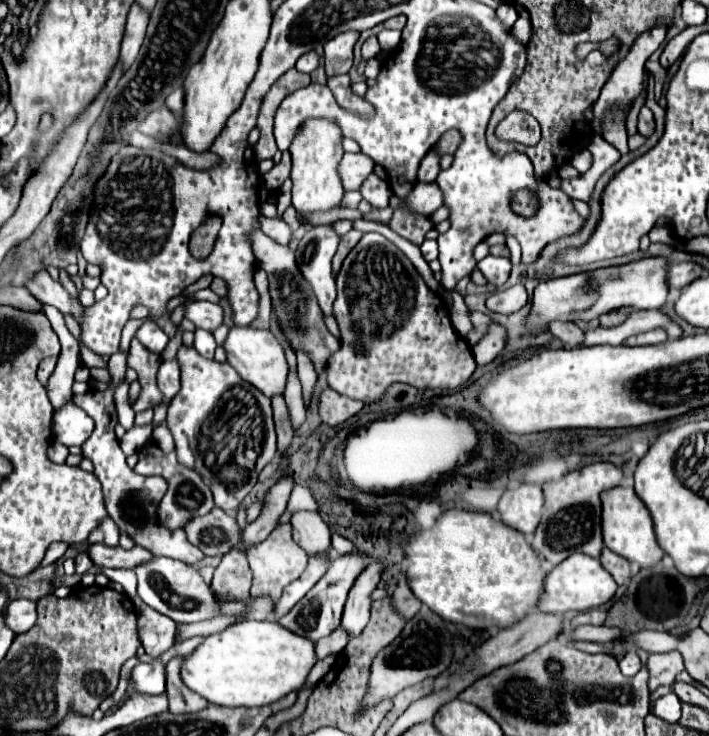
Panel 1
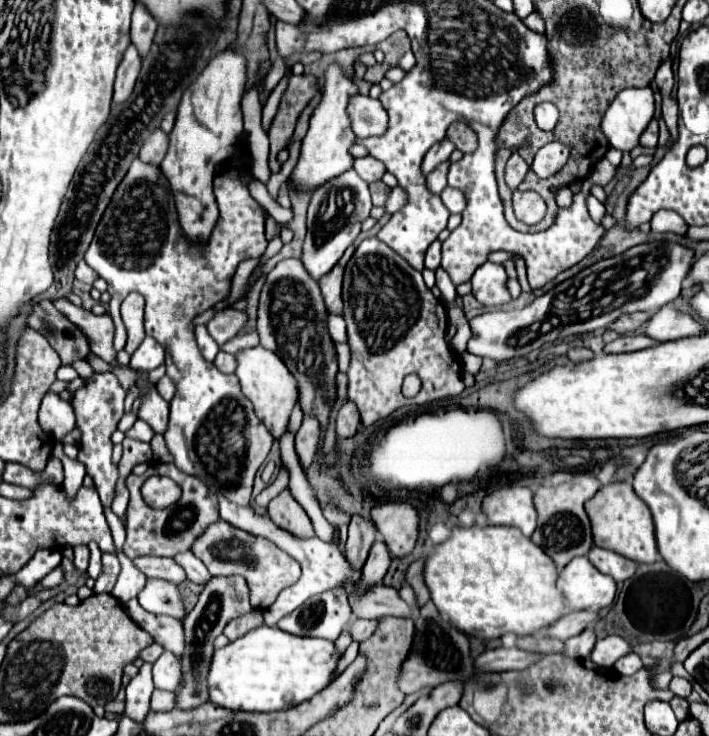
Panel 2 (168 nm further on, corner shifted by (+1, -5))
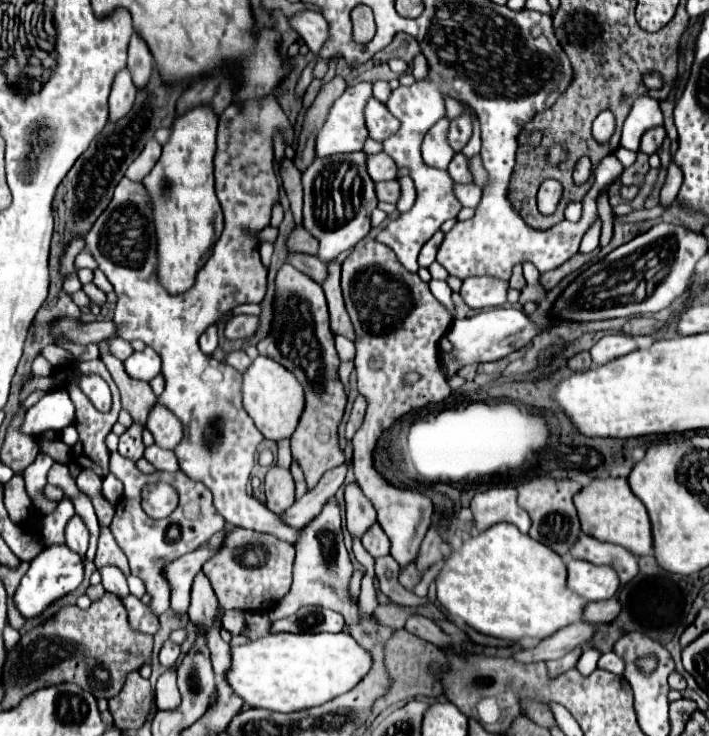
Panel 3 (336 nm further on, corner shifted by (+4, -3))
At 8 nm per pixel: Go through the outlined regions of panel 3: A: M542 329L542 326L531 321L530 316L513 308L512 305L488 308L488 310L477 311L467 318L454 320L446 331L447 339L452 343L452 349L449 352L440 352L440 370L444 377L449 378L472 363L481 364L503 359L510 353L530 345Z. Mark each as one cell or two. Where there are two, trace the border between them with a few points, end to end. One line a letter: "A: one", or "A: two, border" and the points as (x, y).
A: one

